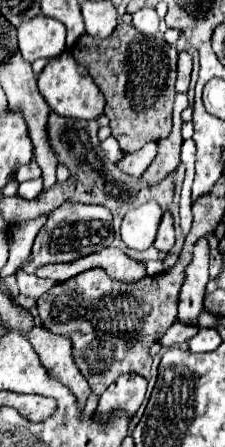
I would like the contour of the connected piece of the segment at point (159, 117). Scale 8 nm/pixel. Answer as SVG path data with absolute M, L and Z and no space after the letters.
M118 24L112 36L104 40L90 34L80 36L70 52L104 94L104 114L110 118L112 136L126 152L136 152L144 144L170 134L178 52L176 46L162 40L162 34L142 36L132 24Z

